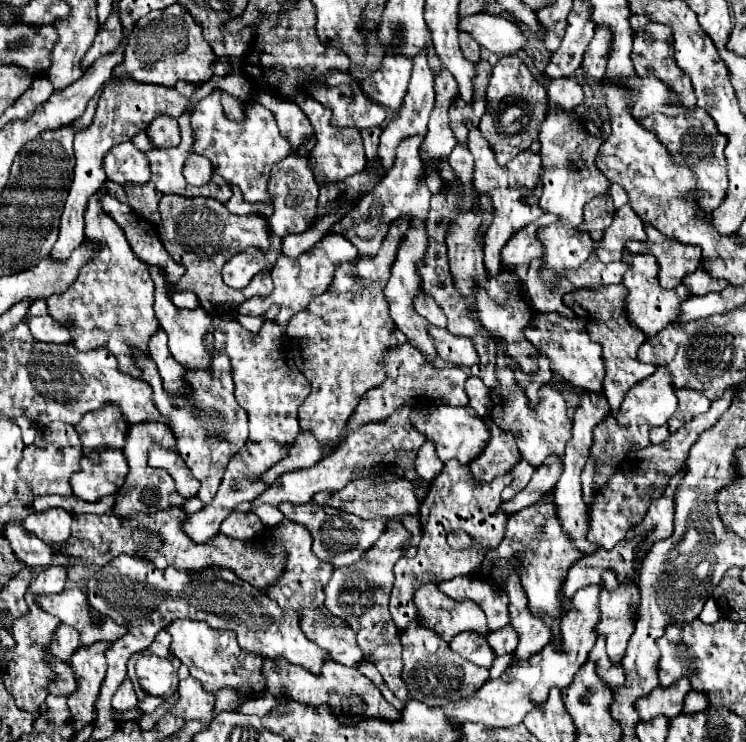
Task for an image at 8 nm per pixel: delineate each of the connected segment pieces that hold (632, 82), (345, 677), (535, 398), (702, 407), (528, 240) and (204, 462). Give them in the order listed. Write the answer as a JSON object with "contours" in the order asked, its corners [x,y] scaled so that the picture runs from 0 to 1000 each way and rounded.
{"contours":[[[[851,102],[851,105],[830,108],[830,111],[835,111],[846,121],[854,121],[849,156],[865,173],[875,175],[883,183],[899,216],[905,216],[908,221],[918,221],[932,232],[934,237],[932,270],[942,286],[953,288],[969,272],[972,259],[975,259],[975,213],[969,205],[975,197],[975,186],[958,173],[958,162],[953,162],[953,156],[948,156],[948,151],[942,151],[934,143],[932,146],[913,143],[910,135],[899,129],[894,113],[889,113],[878,102],[867,102],[867,105]]],[[[355,889],[358,906],[358,927],[374,927],[374,933],[382,941],[393,941],[398,946],[409,949],[444,949],[449,957],[462,957],[462,946],[471,938],[481,938],[487,943],[487,951],[479,957],[484,965],[503,965],[503,968],[516,968],[516,970],[532,970],[535,957],[529,957],[511,935],[511,930],[487,908],[481,908],[479,900],[465,900],[460,895],[452,895],[446,889],[438,889],[433,895],[433,906],[428,911],[417,911],[417,906],[409,906],[409,900],[393,898],[393,895],[363,895],[363,889]]],[[[723,480],[723,496],[717,501],[704,501],[698,499],[690,488],[682,488],[682,496],[688,499],[690,504],[693,520],[704,528],[712,550],[723,542],[723,526],[728,520],[733,520],[740,512],[740,500],[737,496],[737,485],[733,485],[733,480]]],[[[910,528],[908,536],[910,536],[910,550],[908,550],[908,558],[905,558],[908,563],[926,566],[934,558],[948,555],[950,547],[953,547],[953,542],[937,528]]],[[[728,288],[723,296],[717,296],[717,302],[709,302],[693,313],[688,313],[688,318],[682,321],[682,326],[674,332],[672,337],[672,356],[674,358],[706,358],[712,350],[723,348],[728,342],[725,329],[720,326],[720,307],[739,302],[739,296],[744,296],[741,291]]],[[[304,422],[299,426],[286,427],[280,447],[275,453],[277,469],[286,480],[283,496],[272,499],[275,501],[251,501],[251,512],[256,512],[256,518],[261,520],[261,544],[256,544],[259,550],[251,550],[251,544],[240,544],[237,539],[229,539],[224,534],[224,528],[218,528],[218,520],[213,518],[213,501],[208,501],[208,491],[202,491],[200,482],[192,485],[192,480],[186,480],[186,491],[192,491],[192,512],[197,512],[205,520],[205,539],[208,539],[213,555],[218,555],[218,561],[224,561],[229,566],[227,574],[235,582],[237,606],[245,615],[248,625],[253,628],[256,639],[269,650],[264,671],[272,677],[272,682],[283,679],[283,674],[296,652],[296,642],[299,642],[304,623],[331,596],[331,585],[334,585],[331,555],[318,544],[318,539],[312,534],[307,481],[304,477],[291,474],[286,465],[286,447],[299,431],[310,430],[307,425]]]]}

